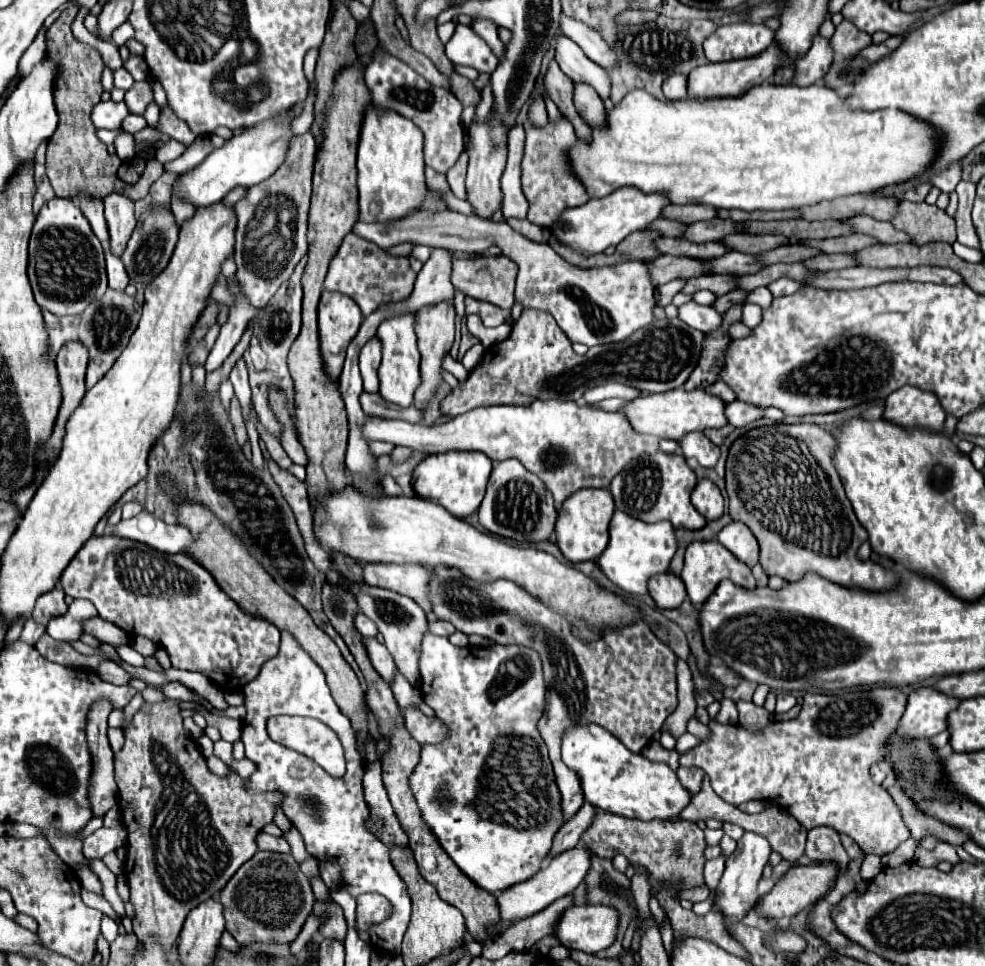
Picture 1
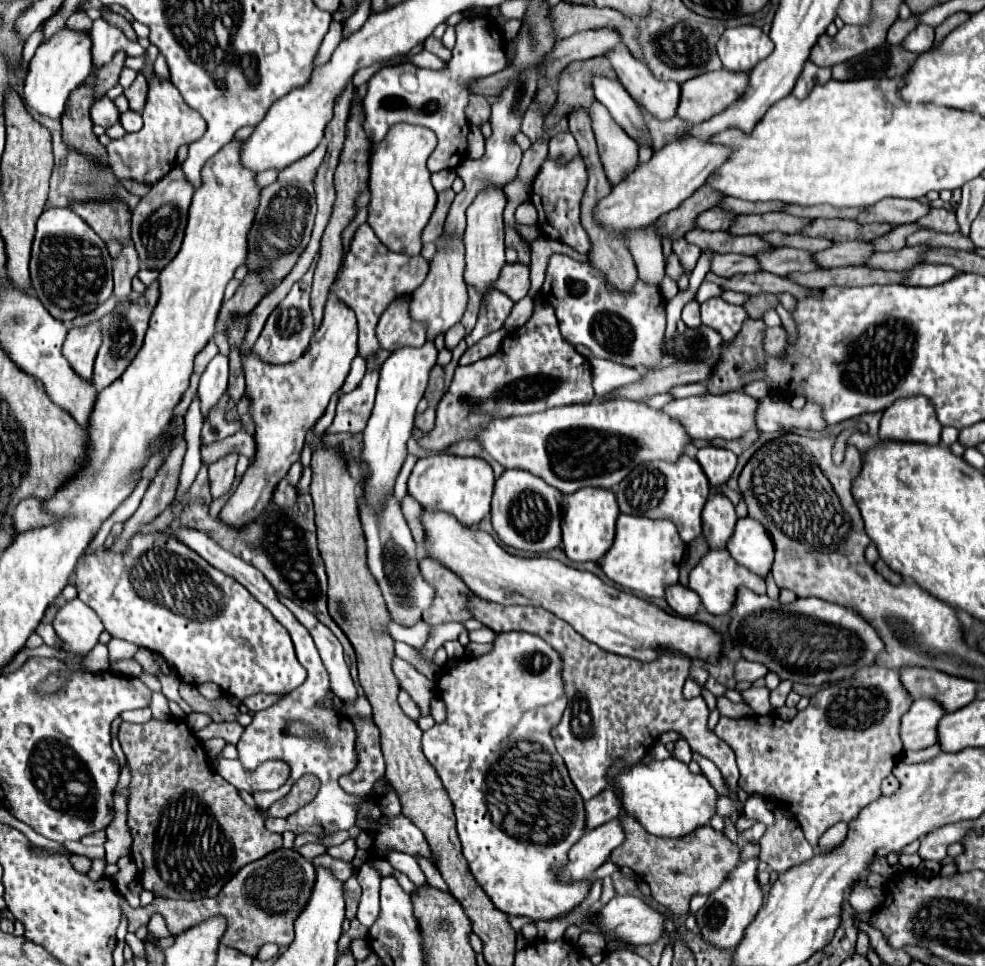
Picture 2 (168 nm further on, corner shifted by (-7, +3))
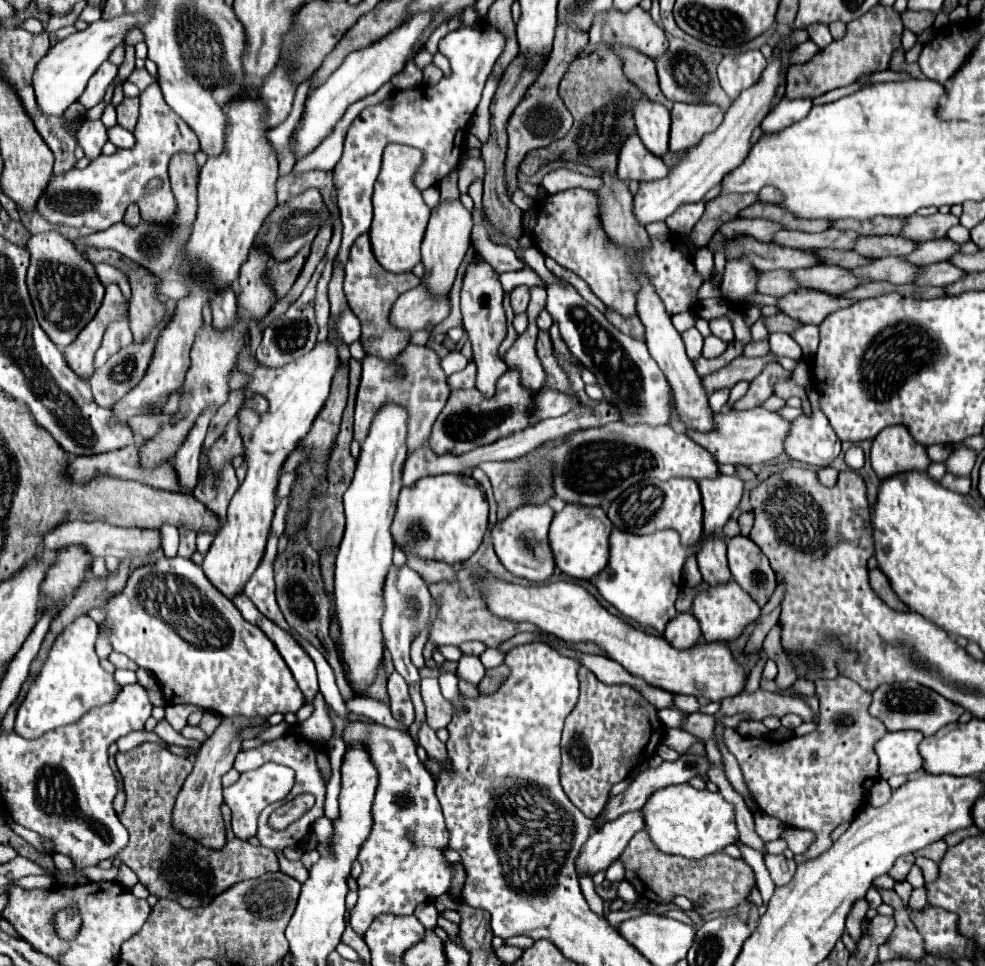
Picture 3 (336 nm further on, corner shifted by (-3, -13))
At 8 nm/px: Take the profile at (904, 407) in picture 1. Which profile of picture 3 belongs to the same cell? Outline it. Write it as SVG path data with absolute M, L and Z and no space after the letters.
M887 426L873 440L871 466L881 480L899 472L927 470L929 464L927 448L911 436L907 426Z

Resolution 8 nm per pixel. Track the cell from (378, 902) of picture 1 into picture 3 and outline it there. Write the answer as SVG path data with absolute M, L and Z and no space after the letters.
M271 532L267 540L267 552L259 564L259 568L253 572L249 582L245 584L245 594L251 598L251 602L279 628L289 632L303 650L311 656L311 660L317 666L319 676L319 690L325 698L325 702L333 708L333 712L343 720L343 742L349 750L355 744L361 744L365 752L369 752L369 758L373 766L379 772L379 784L373 798L373 828L359 848L357 860L363 866L361 876L357 878L359 884L359 900L355 908L349 912L351 928L363 936L373 922L375 916L383 912L393 914L413 914L415 906L421 902L433 902L437 896L445 894L451 884L451 866L443 856L443 850L447 848L447 826L441 814L439 800L435 796L435 780L431 774L421 766L417 754L415 754L415 742L411 736L407 736L401 730L387 728L383 724L365 724L365 720L351 720L349 708L345 700L341 698L341 692L335 682L333 668L325 660L325 656L299 632L295 632L287 620L283 618L277 602L275 602L275 582L273 582L273 558L277 554L277 542L279 538Z

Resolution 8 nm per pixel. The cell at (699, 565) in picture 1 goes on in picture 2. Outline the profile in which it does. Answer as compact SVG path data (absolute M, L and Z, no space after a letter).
M709 550L707 556L693 568L693 572L689 576L689 588L699 594L705 610L715 616L727 614L733 608L733 598L741 586L753 590L755 594L765 594L765 580L761 576L749 572L745 566L737 564L733 560L733 556L729 556L727 550Z

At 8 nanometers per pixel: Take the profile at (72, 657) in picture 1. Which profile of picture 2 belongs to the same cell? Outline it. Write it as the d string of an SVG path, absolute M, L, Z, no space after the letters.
M111 638L111 642L107 646L109 646L109 658L111 658L111 662L121 660L121 658L131 658L139 650L139 646L123 642L123 640L115 640L115 638Z

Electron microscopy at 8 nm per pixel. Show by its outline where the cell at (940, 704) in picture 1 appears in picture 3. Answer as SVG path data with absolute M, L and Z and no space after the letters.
M899 730L885 734L877 744L875 752L879 756L881 778L889 778L893 774L911 774L921 768L923 758L917 750L923 734L917 730Z

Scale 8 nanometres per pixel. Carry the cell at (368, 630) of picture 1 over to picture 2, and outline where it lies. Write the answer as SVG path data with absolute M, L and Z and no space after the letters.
M421 620L413 628L401 628L395 622L391 622L389 632L391 632L393 640L401 640L401 642L413 646L413 648L421 648L421 644L425 644L425 636L429 636L429 624Z

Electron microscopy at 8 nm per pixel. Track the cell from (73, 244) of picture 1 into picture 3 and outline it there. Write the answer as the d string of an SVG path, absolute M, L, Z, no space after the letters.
M57 230L31 236L27 242L27 250L31 254L27 288L33 300L33 308L37 312L37 320L45 334L57 344L57 348L63 350L93 320L103 302L105 288L87 256L79 252L75 244Z

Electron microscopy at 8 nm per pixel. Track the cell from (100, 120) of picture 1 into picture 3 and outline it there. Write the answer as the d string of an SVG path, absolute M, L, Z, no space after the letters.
M83 120L77 128L77 142L85 150L85 156L95 160L107 142L107 128L101 120Z

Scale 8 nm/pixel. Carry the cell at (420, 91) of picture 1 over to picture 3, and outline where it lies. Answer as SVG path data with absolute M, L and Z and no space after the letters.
M479 24L465 26L455 32L449 32L438 45L439 52L449 58L451 64L449 76L443 76L435 86L417 86L417 88L393 92L387 100L375 106L367 106L349 126L343 156L335 166L337 200L339 200L341 222L343 222L343 242L337 252L337 268L333 270L329 282L331 316L335 318L335 330L345 344L357 342L357 336L361 334L359 320L357 316L353 316L343 290L345 264L349 260L349 250L357 240L357 236L369 232L369 224L373 218L371 194L381 168L383 148L391 142L397 142L423 150L425 160L415 176L415 184L421 190L427 190L429 186L437 186L461 162L461 156L465 152L465 134L467 134L469 120L475 114L485 80L491 74L493 64L501 56L503 46L505 46L505 36L489 24L481 24L481 28Z

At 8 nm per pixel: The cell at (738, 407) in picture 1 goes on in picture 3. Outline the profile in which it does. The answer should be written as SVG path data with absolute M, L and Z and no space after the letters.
M807 406L805 412L791 422L783 448L789 458L821 468L839 456L841 440L837 440L825 414Z

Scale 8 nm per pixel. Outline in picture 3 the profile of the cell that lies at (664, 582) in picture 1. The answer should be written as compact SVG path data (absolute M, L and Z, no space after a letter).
M679 612L665 628L663 636L675 646L675 648L689 648L689 644L695 644L701 638L699 622L691 612Z

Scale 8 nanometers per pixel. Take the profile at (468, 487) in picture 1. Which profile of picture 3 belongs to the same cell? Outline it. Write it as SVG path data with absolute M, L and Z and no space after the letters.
M439 474L421 478L401 490L391 534L405 554L413 552L421 558L443 560L453 566L475 554L487 532L487 516L489 504L479 484L459 474Z

